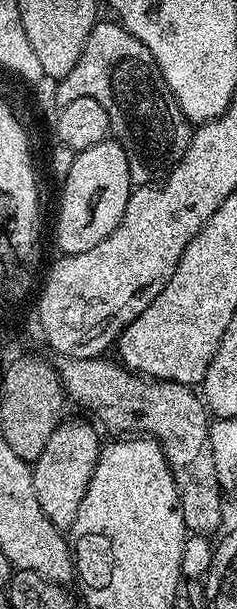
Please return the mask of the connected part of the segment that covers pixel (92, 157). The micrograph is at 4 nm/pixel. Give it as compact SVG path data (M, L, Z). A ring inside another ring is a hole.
M106 140L86 150L76 151L71 172L60 183L61 207L57 210L57 246L62 255L87 252L87 248L95 248L99 240L107 240L111 232L123 220L127 200L132 196L135 183L131 180L131 168L127 164L127 152L116 140Z

